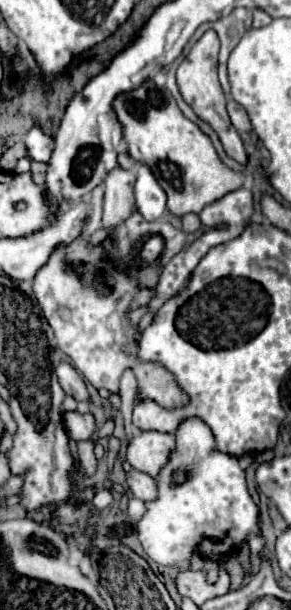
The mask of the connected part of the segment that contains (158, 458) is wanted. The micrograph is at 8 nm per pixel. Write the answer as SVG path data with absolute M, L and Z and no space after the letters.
M140 432L128 444L126 458L134 470L140 470L156 478L170 460L170 454L174 450L176 450L176 438L172 434Z

